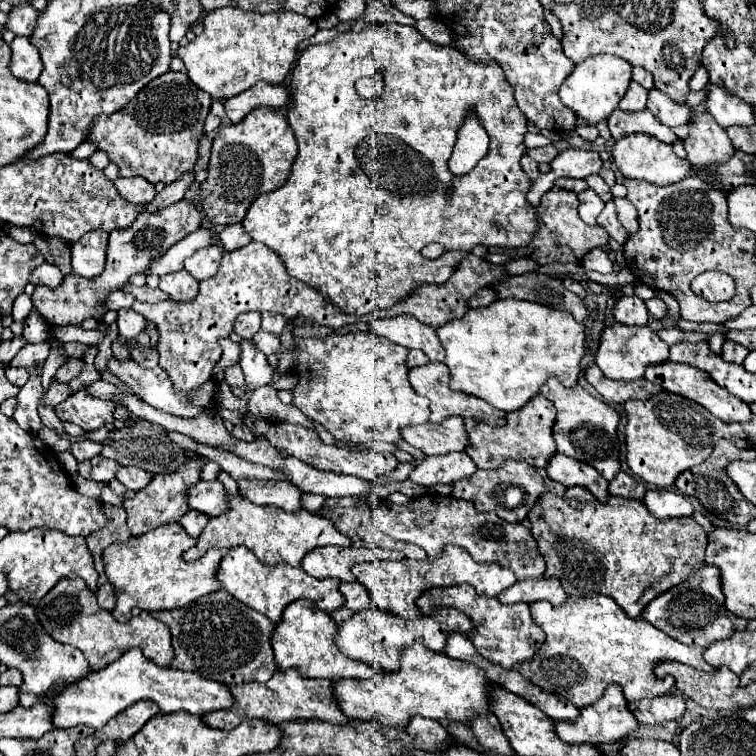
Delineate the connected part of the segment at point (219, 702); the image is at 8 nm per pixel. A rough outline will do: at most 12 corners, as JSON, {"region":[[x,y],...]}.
{"region":[[127,650],[57,694],[53,726],[105,726],[139,700],[163,714],[233,706],[225,684]]}

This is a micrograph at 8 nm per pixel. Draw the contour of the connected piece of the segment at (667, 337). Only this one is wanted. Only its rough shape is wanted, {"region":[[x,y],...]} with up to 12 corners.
{"region":[[677,328],[657,332],[669,346],[679,342],[701,342],[709,334],[683,332]]}

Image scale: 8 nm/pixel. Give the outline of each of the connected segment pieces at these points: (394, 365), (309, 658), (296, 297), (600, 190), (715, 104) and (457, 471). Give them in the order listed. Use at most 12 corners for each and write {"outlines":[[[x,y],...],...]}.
{"outlines":[[[373,332],[295,338],[293,406],[335,440],[429,422],[407,350]],[[309,600],[271,634],[279,670],[305,678],[371,678],[333,642],[337,624]],[[261,242],[225,252],[193,302],[131,308],[159,328],[177,392],[211,380],[241,312],[360,320],[291,278]],[[599,174],[587,178],[603,202],[611,200],[609,186]],[[705,86],[707,112],[721,128],[751,126],[753,110],[723,86]],[[465,452],[425,456],[411,472],[421,486],[453,484],[477,466]]]}

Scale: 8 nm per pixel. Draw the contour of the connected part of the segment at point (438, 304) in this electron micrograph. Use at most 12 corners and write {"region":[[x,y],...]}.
{"region":[[467,254],[441,286],[423,284],[387,310],[439,328],[469,310],[503,266]]}

